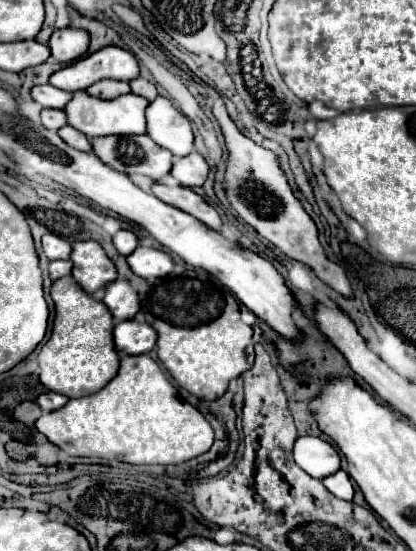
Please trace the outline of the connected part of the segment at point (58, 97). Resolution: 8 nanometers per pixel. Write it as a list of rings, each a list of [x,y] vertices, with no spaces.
[[[37,85],[31,89],[31,97],[33,101],[37,101],[43,107],[53,107],[53,109],[63,109],[63,105],[71,99],[71,93],[61,91],[53,85]]]

